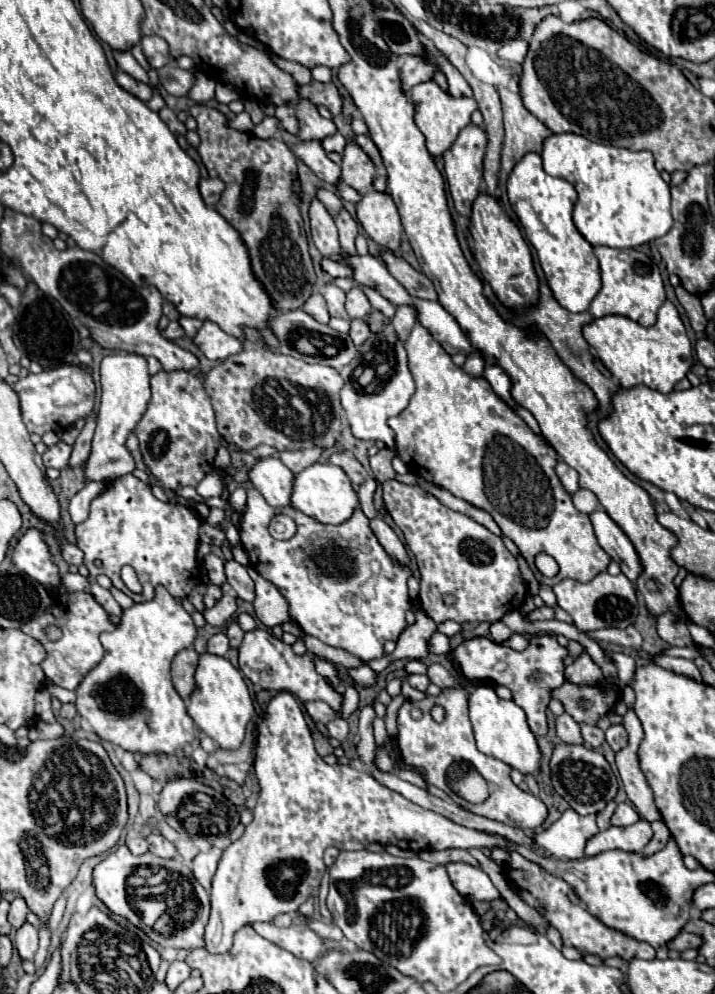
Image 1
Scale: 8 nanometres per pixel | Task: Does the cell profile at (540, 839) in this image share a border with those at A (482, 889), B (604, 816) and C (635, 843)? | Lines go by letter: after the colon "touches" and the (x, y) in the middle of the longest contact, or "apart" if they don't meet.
A: apart
B: touches (597, 823)
C: touches (588, 840)

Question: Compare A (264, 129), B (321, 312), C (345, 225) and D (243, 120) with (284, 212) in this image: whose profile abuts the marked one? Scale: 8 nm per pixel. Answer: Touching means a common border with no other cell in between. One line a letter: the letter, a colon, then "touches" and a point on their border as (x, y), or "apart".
A: touches (263, 138)
B: touches (307, 298)
C: apart
D: touches (236, 129)

